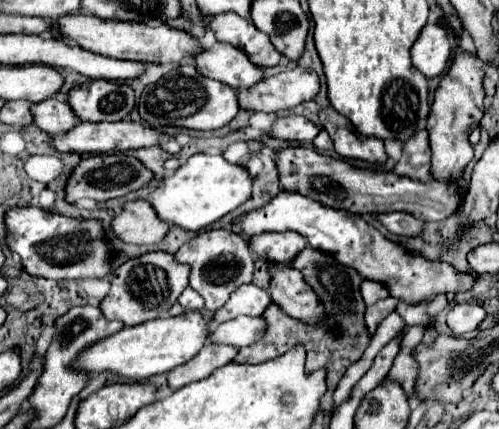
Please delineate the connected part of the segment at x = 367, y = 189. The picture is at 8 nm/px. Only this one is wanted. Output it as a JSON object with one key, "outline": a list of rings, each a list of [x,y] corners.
{"outline":[[[287,146],[275,152],[275,164],[279,170],[279,180],[281,186],[287,192],[297,192],[303,196],[313,198],[319,204],[325,204],[327,208],[335,210],[347,210],[353,214],[381,214],[381,212],[409,212],[411,216],[417,216],[421,222],[439,222],[449,216],[453,216],[463,200],[463,192],[457,184],[447,184],[439,180],[429,180],[429,182],[419,182],[419,180],[409,180],[407,176],[397,176],[395,172],[385,172],[385,170],[375,170],[375,168],[357,168],[349,164],[347,160],[341,158],[331,158],[327,154],[317,152],[315,148],[309,146]]]}

